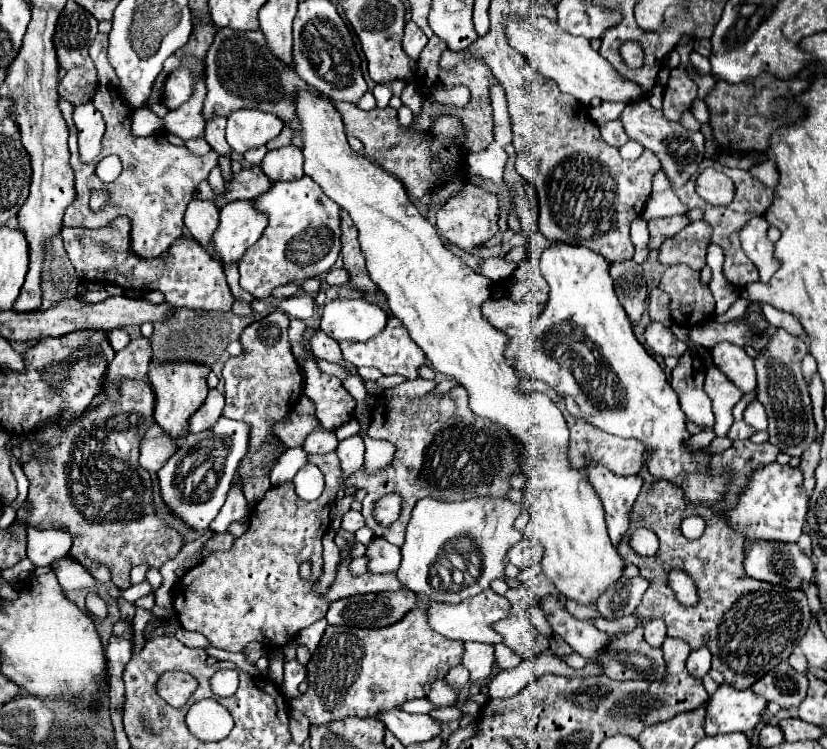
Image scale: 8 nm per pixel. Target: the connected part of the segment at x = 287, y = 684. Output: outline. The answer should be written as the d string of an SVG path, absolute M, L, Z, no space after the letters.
M288 660L284 662L284 692L292 698L301 696L302 694L298 692L298 684L306 678L306 668L298 662L298 660Z

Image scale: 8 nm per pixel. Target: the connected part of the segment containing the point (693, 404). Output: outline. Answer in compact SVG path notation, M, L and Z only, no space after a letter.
M686 350L676 368L672 370L672 388L680 398L680 408L688 420L706 426L708 430L714 424L714 414L710 410L710 398L704 392L704 364L696 358L694 352Z

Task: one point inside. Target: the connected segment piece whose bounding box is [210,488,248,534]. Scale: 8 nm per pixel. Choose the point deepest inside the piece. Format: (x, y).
(236, 508)

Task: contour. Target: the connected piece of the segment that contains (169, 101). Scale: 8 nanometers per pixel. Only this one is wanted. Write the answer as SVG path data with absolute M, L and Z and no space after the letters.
M174 70L164 86L162 104L168 110L176 110L180 104L184 104L190 98L192 86L194 86L194 78L190 78L190 74L186 74L186 70Z

